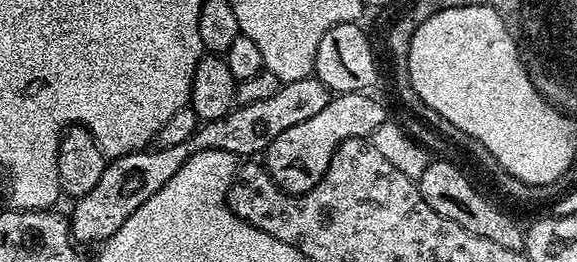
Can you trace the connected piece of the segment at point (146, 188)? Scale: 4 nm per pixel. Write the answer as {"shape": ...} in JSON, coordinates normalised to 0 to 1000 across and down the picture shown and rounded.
{"shape":[[[546,286],[511,302],[487,321],[477,363],[456,378],[456,393],[411,401],[386,454],[357,462],[331,515],[331,531],[317,531],[317,546],[303,546],[303,561],[253,561],[241,584],[222,584],[211,599],[194,603],[184,626],[179,668],[172,668],[172,698],[151,729],[151,744],[132,756],[123,824],[123,905],[142,939],[180,927],[189,916],[262,744],[269,744],[286,710],[289,683],[331,607],[345,576],[378,569],[406,584],[414,607],[438,607],[458,588],[461,561],[497,485],[511,485],[511,469],[525,469],[525,454],[539,454],[549,427],[567,408],[574,359],[570,336]]]}

